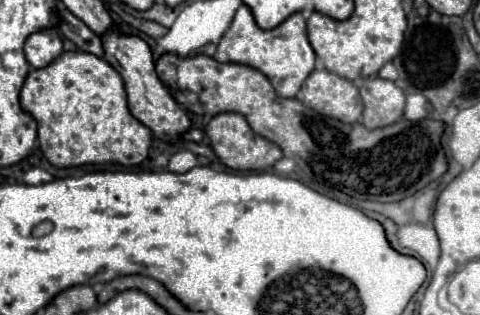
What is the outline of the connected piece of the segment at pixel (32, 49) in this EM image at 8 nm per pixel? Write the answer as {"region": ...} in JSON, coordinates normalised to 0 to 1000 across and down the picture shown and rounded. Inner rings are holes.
{"region":[[[115,89],[73,102],[52,133],[52,178],[69,216],[94,216],[131,171],[131,140]]]}

